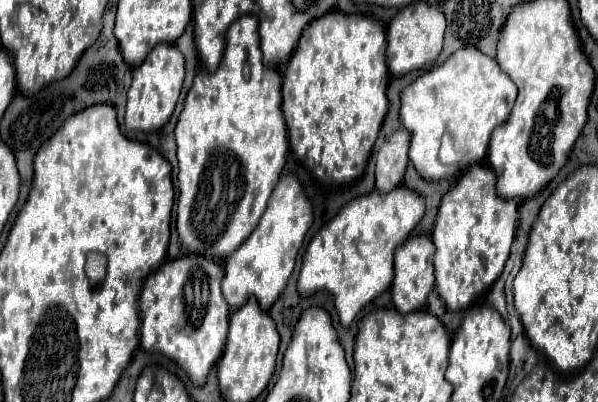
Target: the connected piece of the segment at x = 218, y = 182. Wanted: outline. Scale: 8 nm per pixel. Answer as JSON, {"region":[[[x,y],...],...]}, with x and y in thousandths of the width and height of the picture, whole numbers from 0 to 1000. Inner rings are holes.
{"region":[[[398,40],[381,75],[381,104],[365,174],[358,184],[338,179],[328,189],[291,323],[301,398],[301,493],[294,522],[294,567],[301,602],[314,632],[378,647],[428,567],[435,532],[441,532],[441,512],[468,443],[482,378],[482,333],[472,289],[468,219],[468,184],[438,159],[428,40]]]}

